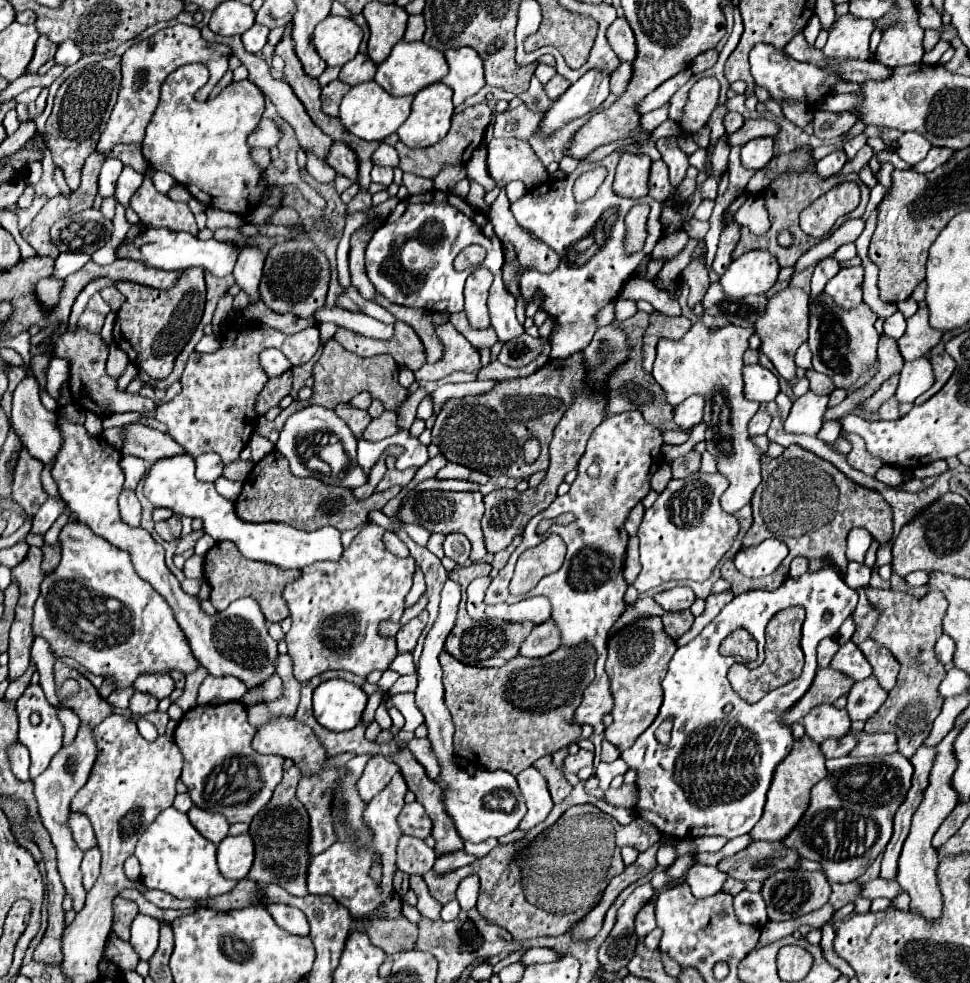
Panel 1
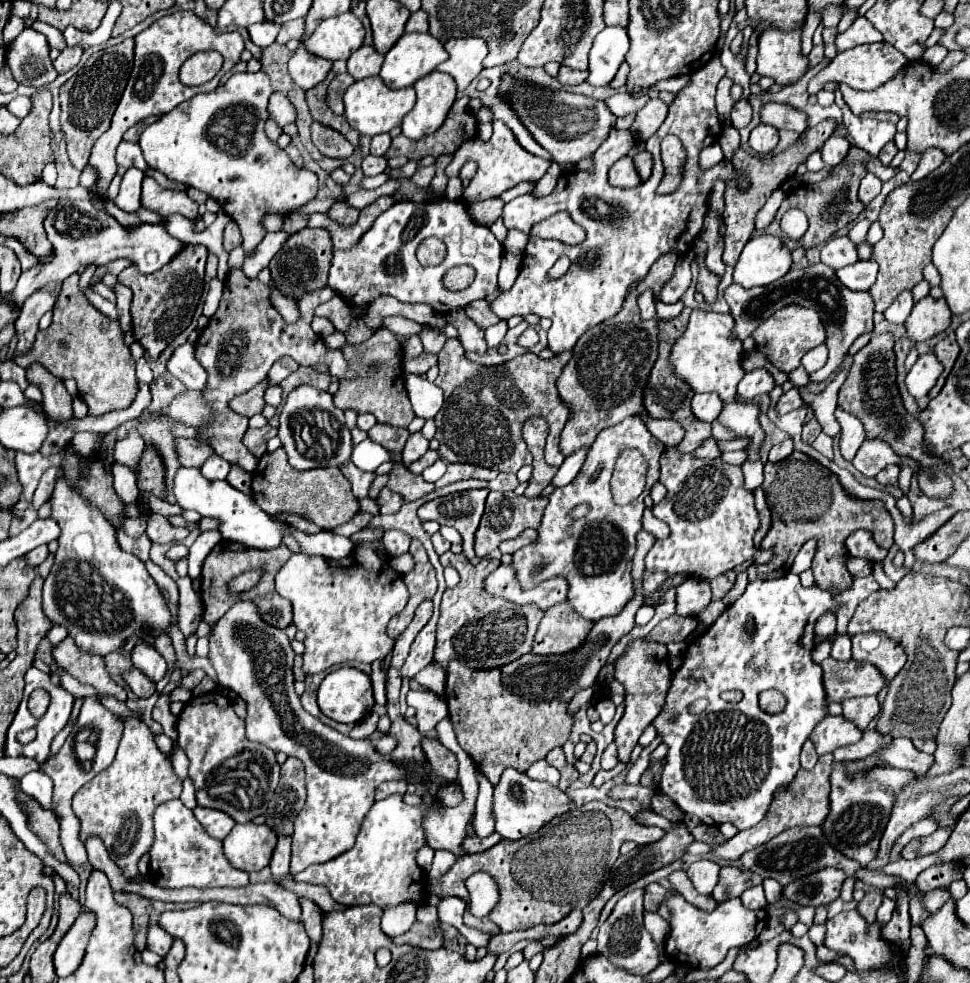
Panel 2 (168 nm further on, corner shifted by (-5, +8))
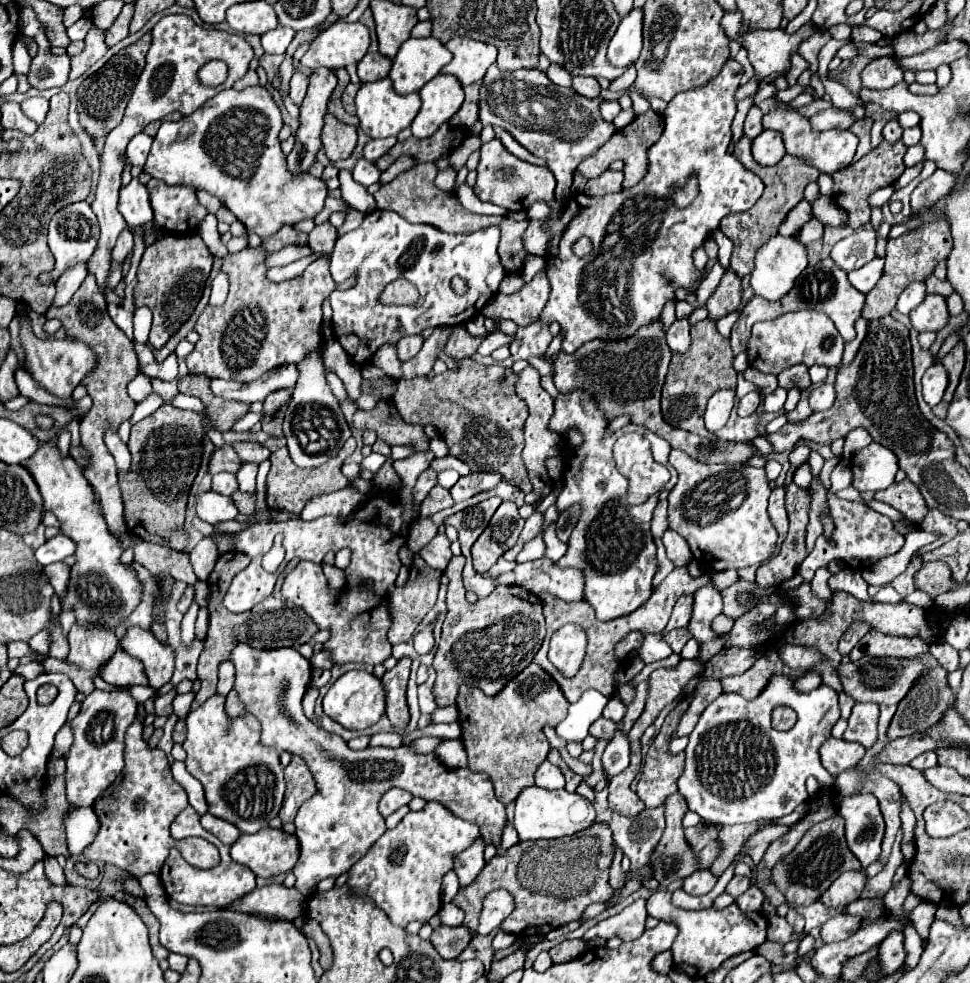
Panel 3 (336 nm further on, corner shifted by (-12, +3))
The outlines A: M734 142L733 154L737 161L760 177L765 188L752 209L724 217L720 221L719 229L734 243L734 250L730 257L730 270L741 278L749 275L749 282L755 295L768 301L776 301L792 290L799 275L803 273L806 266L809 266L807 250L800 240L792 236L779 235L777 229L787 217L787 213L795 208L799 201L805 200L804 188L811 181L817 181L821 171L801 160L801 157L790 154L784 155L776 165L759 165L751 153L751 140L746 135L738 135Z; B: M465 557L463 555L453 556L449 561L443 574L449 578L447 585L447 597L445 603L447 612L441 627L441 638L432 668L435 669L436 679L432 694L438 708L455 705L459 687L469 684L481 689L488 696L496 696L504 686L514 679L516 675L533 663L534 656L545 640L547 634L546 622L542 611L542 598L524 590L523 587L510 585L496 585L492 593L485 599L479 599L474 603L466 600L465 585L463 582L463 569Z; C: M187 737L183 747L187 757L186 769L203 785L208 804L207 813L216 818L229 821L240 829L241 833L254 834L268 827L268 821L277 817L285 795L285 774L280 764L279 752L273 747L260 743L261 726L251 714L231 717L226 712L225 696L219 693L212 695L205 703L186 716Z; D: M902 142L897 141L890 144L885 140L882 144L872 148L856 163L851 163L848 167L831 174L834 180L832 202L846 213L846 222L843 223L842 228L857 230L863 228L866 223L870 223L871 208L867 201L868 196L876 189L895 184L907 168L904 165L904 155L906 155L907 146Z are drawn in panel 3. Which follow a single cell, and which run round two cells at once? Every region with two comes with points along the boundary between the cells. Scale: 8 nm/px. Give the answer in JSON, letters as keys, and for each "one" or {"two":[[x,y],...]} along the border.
{"A":{"two":[[776,234],[773,234],[754,254],[753,268],[749,274]]},"B":"one","C":"one","D":"one"}

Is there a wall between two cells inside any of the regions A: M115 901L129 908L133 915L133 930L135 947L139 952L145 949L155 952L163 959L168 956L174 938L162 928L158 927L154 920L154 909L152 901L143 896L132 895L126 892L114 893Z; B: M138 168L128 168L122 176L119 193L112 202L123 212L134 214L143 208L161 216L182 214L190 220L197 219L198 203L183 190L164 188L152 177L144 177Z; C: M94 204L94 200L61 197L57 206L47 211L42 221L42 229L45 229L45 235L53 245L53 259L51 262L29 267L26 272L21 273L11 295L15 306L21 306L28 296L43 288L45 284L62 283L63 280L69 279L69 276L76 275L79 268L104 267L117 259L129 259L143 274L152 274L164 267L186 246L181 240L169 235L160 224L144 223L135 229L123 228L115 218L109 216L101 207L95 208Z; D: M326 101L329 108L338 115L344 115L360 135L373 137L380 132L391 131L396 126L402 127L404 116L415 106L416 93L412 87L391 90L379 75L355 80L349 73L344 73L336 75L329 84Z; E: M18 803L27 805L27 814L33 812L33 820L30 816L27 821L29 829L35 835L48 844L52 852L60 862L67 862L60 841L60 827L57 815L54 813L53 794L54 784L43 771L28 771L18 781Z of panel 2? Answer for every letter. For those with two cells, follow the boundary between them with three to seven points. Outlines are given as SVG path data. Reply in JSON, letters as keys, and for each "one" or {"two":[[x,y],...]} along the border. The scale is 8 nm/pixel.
{"A":{"two":[[153,920],[147,927],[147,947]]},"B":{"two":[[144,177],[141,180],[139,199],[142,205]]},"C":"one","D":{"two":[[356,81],[342,95],[344,114]]},"E":{"two":[[19,791],[25,792],[44,808],[53,811]]}}

